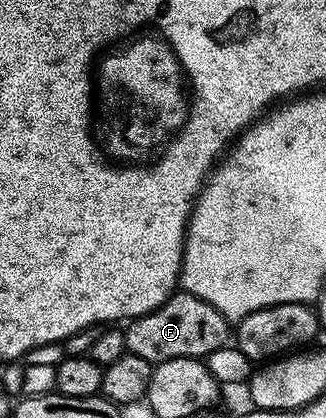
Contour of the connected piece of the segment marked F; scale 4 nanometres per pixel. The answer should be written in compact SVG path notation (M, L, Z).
M186 292L172 294L153 312L142 314L128 326L131 327L125 330L126 353L141 356L141 360L149 360L152 364L174 358L203 360L229 342L229 319L217 312L213 304L205 304L205 300Z

